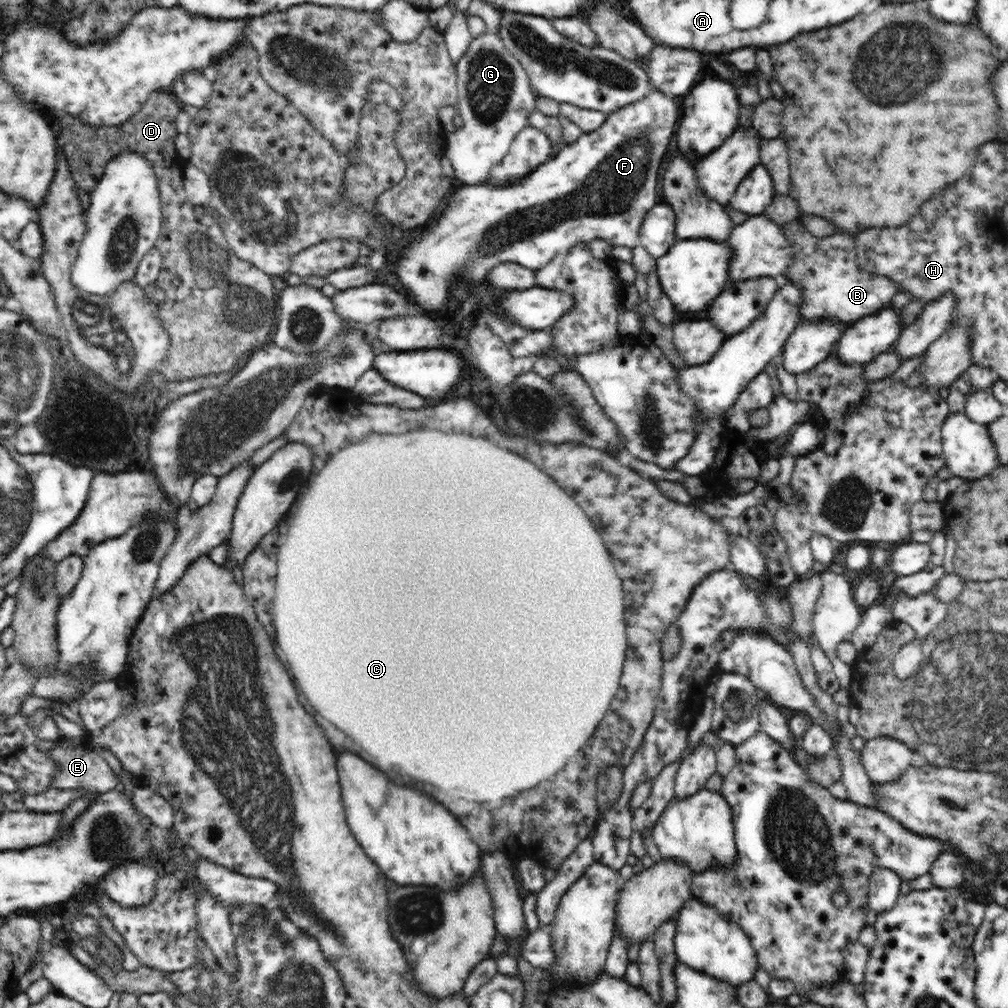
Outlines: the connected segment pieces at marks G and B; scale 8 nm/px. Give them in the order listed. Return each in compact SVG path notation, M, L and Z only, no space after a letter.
M488 29L484 34L473 38L464 52L464 56L455 64L457 68L458 115L464 120L464 125L450 133L446 133L446 157L454 167L454 181L456 186L475 185L486 182L490 171L508 154L509 148L516 135L524 128L529 127L530 116L537 111L536 100L539 95L532 92L533 86L526 69L522 67L510 52L506 51L503 41Z
M794 220L784 225L784 235L792 243L795 256L788 272L779 277L779 282L781 285L792 281L802 289L804 300L800 313L803 320L824 319L851 324L887 307L898 294L898 285L890 277L874 275L858 267L854 252L856 234L850 236L850 233L840 231L826 237L815 237L800 221Z

